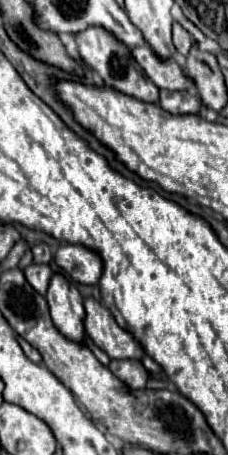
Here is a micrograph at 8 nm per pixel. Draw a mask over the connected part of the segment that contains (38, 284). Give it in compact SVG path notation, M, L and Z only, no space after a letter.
M30 265L30 267L24 269L24 275L26 275L28 283L40 295L46 295L46 289L48 289L48 283L50 283L50 277L52 277L52 269L48 265Z

